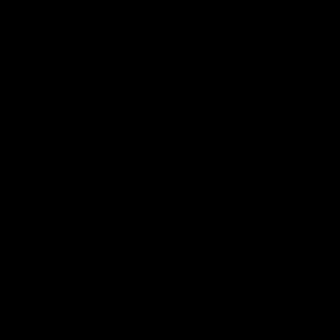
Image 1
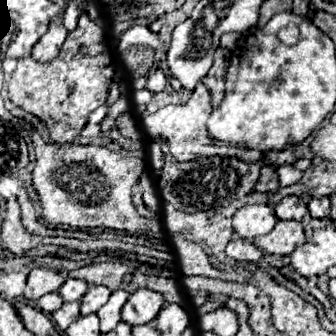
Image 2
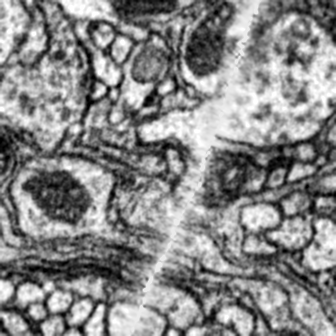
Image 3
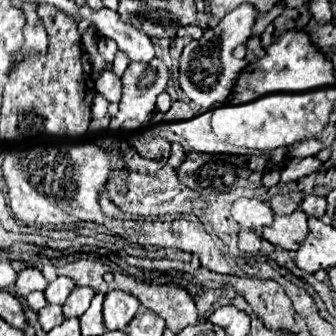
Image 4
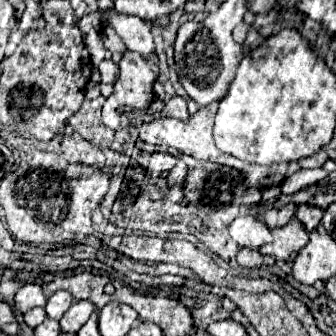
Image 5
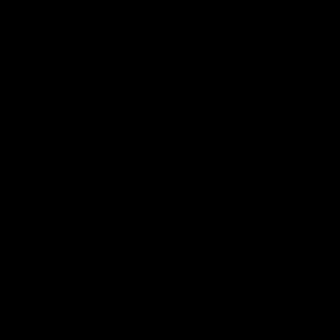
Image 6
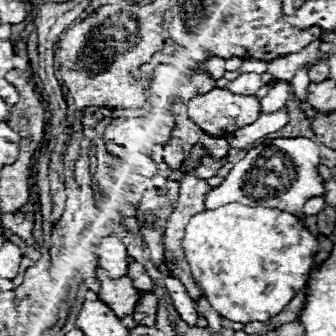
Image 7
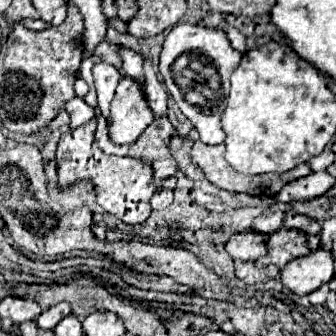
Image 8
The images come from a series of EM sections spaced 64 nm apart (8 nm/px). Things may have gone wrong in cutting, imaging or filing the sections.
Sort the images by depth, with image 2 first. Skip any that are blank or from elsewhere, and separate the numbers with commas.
2, 3, 4, 5, 7, 8

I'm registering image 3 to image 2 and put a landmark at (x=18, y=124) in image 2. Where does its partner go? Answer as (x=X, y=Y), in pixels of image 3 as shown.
(x=6, y=131)

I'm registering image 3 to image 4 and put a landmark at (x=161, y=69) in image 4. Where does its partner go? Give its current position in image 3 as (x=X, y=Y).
(x=158, y=56)

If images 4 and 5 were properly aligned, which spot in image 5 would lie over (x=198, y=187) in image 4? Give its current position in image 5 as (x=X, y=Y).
(x=199, y=203)

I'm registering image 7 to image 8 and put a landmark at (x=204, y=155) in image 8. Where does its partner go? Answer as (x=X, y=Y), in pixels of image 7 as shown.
(x=190, y=196)

